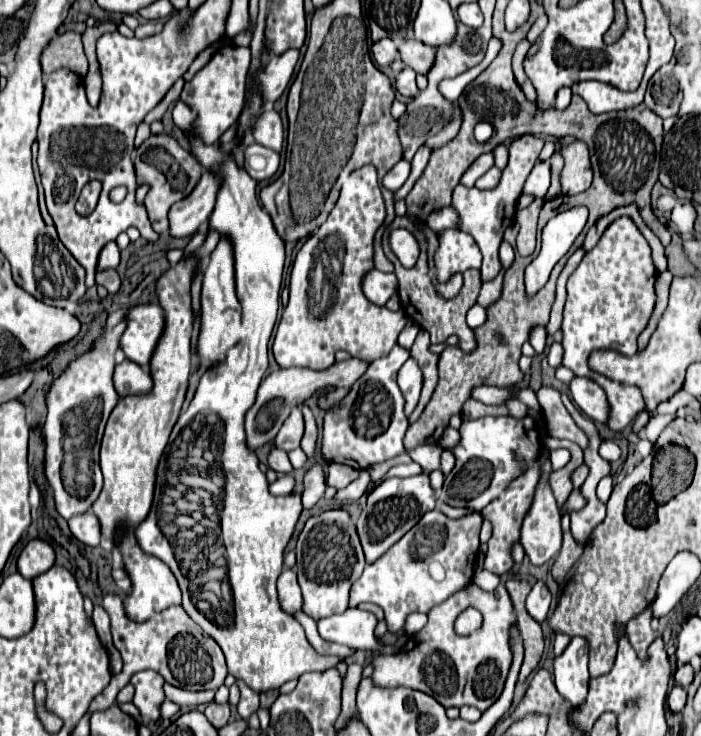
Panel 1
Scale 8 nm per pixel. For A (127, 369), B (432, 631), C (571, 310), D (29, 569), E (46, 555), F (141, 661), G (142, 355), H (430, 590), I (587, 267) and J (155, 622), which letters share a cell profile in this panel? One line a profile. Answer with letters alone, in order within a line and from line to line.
A
B
C I
D E
F J
G
H

